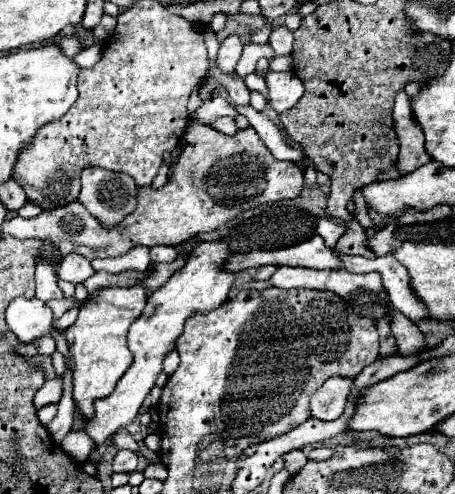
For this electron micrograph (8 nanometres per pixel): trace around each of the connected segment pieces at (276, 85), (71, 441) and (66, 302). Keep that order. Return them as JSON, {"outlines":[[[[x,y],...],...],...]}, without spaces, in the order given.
{"outlines":[[[[292,71],[268,73],[266,87],[268,87],[268,103],[276,113],[292,109],[304,95],[304,85]]],[[[82,430],[70,431],[68,435],[60,441],[60,445],[62,445],[62,449],[64,449],[74,461],[78,461],[78,463],[84,463],[84,461],[90,457],[92,449],[96,447],[96,445],[92,443],[92,439]]],[[[60,299],[60,301],[50,301],[48,307],[54,311],[54,319],[60,319],[60,315],[64,315],[64,311],[68,311],[68,307],[80,305],[80,301],[76,299]]]]}

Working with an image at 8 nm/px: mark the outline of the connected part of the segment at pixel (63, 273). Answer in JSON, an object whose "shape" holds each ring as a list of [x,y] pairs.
{"shape":[[[68,253],[62,257],[60,269],[58,269],[58,277],[70,283],[84,283],[90,275],[94,275],[90,261],[76,255],[76,253]]]}

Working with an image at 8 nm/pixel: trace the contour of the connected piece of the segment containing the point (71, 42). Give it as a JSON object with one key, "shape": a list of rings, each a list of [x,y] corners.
{"shape":[[[59,36],[55,38],[55,43],[62,47],[62,51],[67,57],[73,57],[86,49],[86,47],[82,46],[84,41],[77,39],[75,36]]]}

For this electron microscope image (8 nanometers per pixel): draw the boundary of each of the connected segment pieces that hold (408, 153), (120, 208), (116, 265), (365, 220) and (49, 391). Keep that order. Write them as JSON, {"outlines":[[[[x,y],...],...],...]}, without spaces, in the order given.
{"outlines":[[[[404,91],[396,95],[394,129],[400,139],[400,153],[396,159],[396,169],[400,173],[414,171],[432,161],[432,157],[424,147],[424,133],[420,131],[420,123],[416,123],[410,107],[410,99]]],[[[88,167],[82,171],[80,181],[82,181],[82,191],[78,195],[78,201],[108,229],[120,223],[126,215],[130,215],[136,209],[138,187],[130,175],[106,171],[100,167]]],[[[132,247],[126,255],[116,259],[94,259],[92,261],[94,271],[108,271],[108,273],[122,273],[122,271],[146,271],[150,267],[150,255],[148,247]]],[[[356,201],[354,205],[356,205],[356,219],[358,219],[358,223],[360,223],[364,229],[370,229],[370,227],[372,227],[372,219],[368,217],[368,209],[366,209],[364,203],[360,203],[360,201]]],[[[60,377],[48,379],[38,389],[38,393],[34,397],[34,405],[36,407],[42,407],[42,405],[48,405],[48,403],[58,403],[60,401],[60,395],[62,395],[62,379]]]]}

